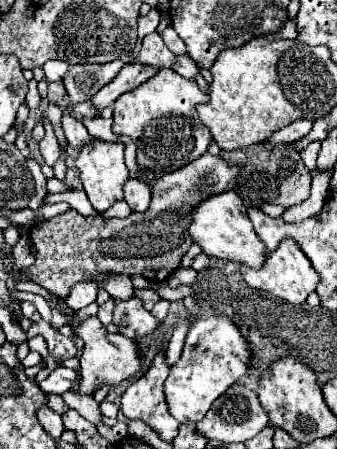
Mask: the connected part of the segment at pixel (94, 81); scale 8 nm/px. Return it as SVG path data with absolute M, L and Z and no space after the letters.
M111 61L103 65L73 65L63 77L67 95L71 97L73 103L91 99L103 85L115 79L123 65L125 65L123 61Z

